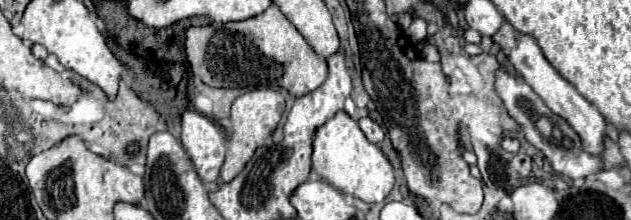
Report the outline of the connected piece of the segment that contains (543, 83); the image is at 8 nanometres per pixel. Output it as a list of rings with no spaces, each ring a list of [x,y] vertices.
[[[507,20],[503,22],[501,30],[492,36],[492,39],[499,44],[502,52],[505,52],[507,60],[513,64],[513,68],[517,70],[517,74],[523,76],[523,80],[543,98],[543,102],[561,118],[565,118],[571,128],[581,136],[581,142],[585,144],[587,152],[593,154],[601,154],[603,152],[603,138],[605,138],[605,118],[601,116],[601,112],[587,102],[573,84],[569,84],[565,78],[561,78],[561,74],[549,64],[549,60],[543,56],[537,40],[531,34],[523,34],[519,30],[515,30]]]

